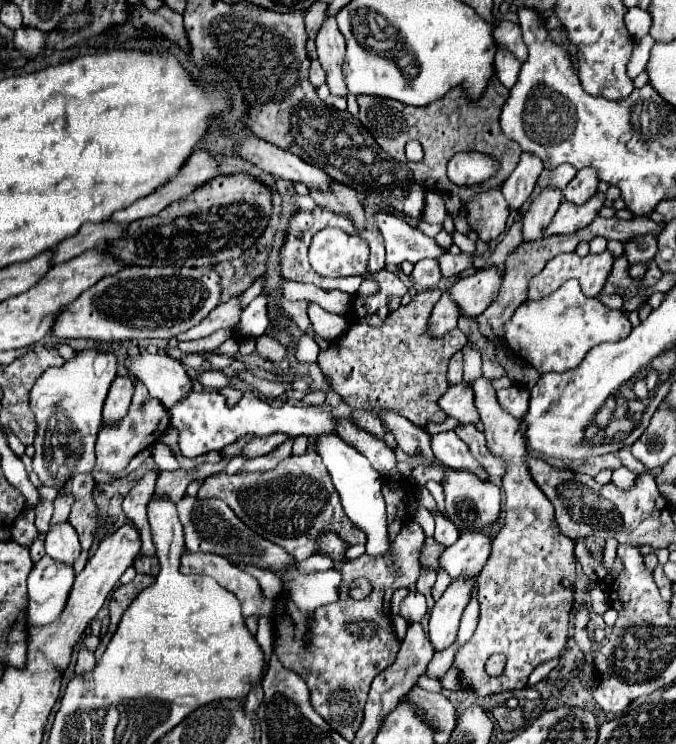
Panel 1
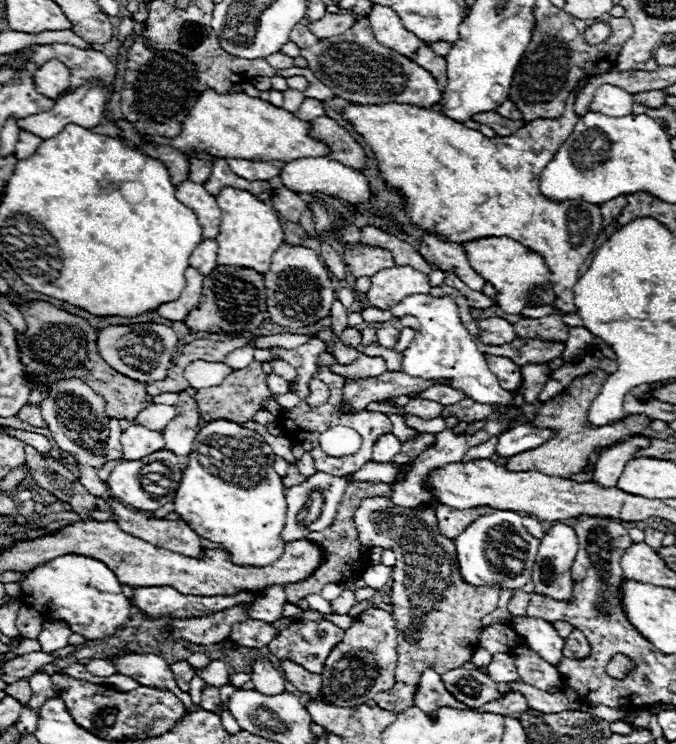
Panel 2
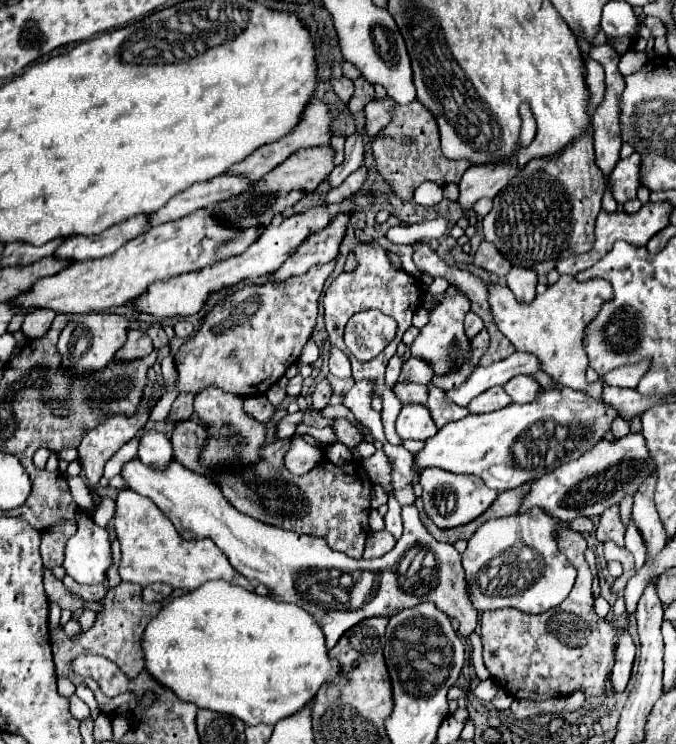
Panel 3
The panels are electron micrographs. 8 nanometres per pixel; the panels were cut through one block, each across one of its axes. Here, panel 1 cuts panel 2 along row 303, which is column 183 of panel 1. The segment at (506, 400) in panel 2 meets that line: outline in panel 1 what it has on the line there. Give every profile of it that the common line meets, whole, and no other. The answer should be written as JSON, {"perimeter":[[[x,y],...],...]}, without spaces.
{"perimeter":[[[218,390],[192,392],[170,410],[170,424],[180,432],[180,450],[186,458],[196,458],[208,450],[222,450],[224,446],[232,444],[238,436],[244,434],[258,436],[266,436],[272,432],[284,432],[288,436],[338,434],[338,420],[340,418],[328,412],[324,406],[284,404],[280,408],[274,408],[254,392],[244,392],[244,398],[232,408],[226,404],[226,398]]]}

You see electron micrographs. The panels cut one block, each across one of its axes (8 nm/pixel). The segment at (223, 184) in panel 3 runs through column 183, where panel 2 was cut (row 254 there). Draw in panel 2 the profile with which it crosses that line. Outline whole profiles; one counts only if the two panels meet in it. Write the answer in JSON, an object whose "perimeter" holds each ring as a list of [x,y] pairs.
{"perimeter":[[[202,240],[200,246],[194,248],[190,254],[190,266],[196,268],[200,274],[210,274],[216,266],[216,254],[218,254],[218,244],[214,240]]]}

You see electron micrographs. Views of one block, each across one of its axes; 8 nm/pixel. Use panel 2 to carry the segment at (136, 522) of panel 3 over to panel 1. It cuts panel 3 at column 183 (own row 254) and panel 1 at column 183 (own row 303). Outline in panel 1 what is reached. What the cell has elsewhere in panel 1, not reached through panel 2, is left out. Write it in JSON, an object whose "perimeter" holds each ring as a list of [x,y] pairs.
{"perimeter":[[[186,552],[186,560],[180,564],[182,574],[206,574],[212,576],[220,586],[234,592],[242,604],[242,614],[248,618],[252,614],[256,616],[272,616],[272,610],[276,606],[276,600],[270,600],[264,596],[260,582],[250,576],[248,572],[240,570],[226,558],[218,554],[206,554],[206,552]]]}

